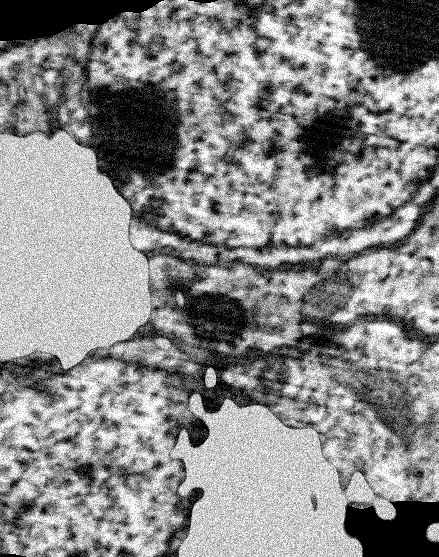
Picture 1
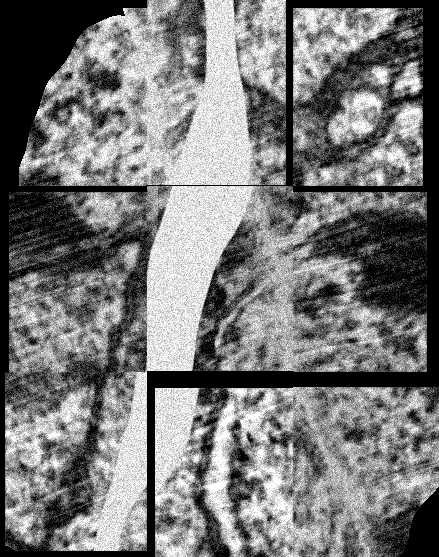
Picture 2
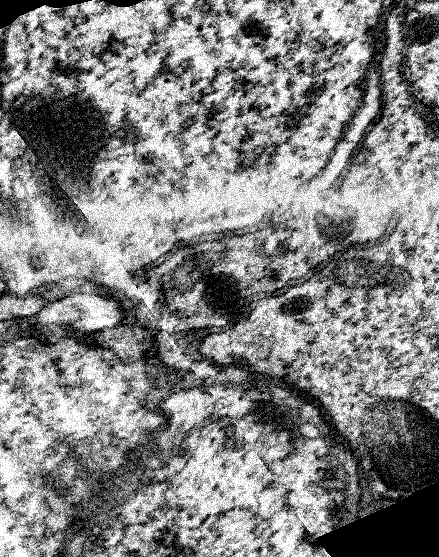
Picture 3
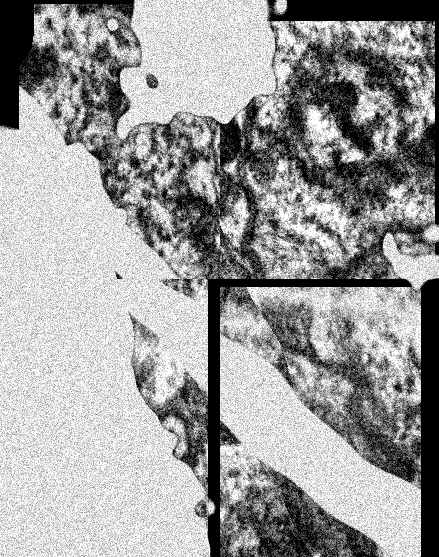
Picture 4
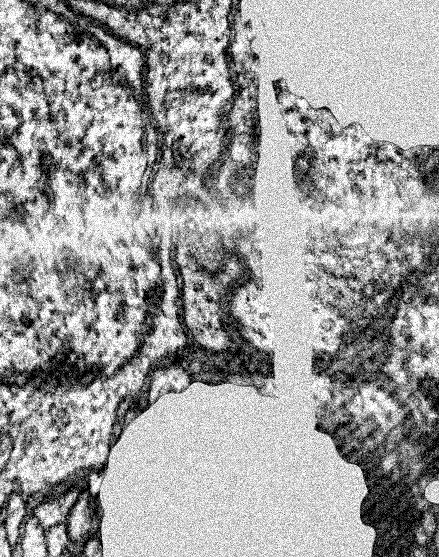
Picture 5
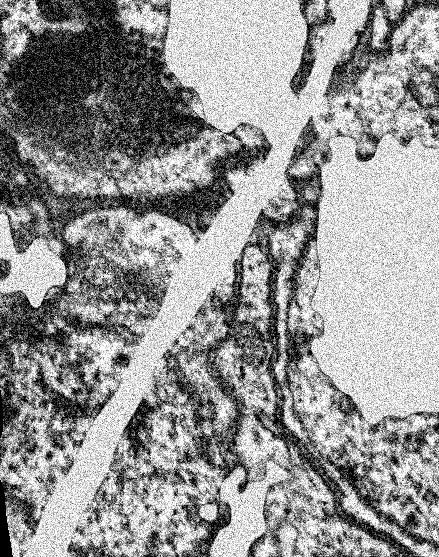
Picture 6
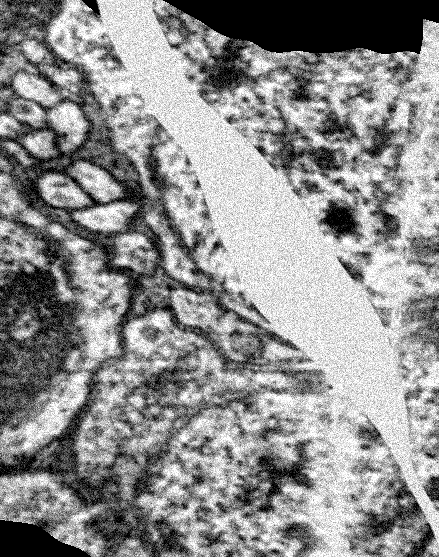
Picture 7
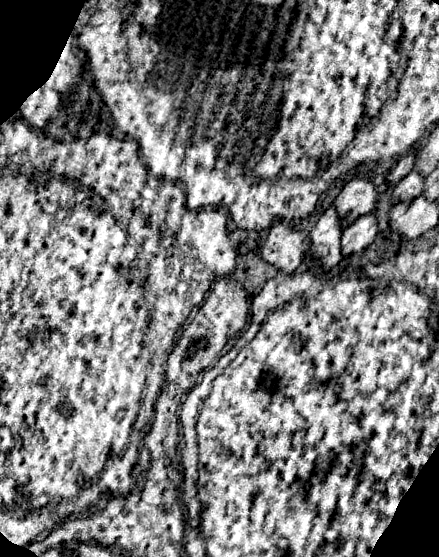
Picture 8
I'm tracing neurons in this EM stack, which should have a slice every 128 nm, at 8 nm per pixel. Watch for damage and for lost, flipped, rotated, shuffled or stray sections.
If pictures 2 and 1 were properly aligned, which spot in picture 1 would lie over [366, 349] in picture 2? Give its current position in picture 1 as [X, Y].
[227, 110]

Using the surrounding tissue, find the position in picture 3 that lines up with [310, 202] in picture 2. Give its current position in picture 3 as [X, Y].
[133, 262]

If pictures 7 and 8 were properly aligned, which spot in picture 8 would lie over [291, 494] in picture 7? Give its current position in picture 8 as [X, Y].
[27, 333]

